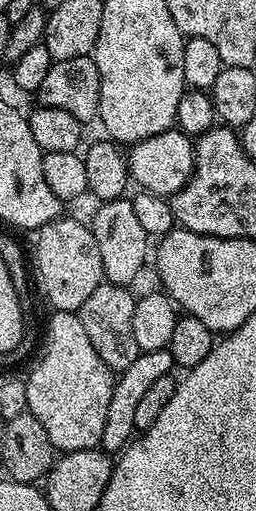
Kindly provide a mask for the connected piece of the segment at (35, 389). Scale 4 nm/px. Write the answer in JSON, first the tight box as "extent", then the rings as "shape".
{"extent":[25,311,115,453],"shape":[[[51,311],[49,315],[50,321],[47,322],[46,333],[42,336],[42,357],[35,362],[30,376],[25,377],[28,390],[26,407],[36,418],[36,422],[44,426],[48,438],[52,438],[52,446],[59,453],[97,448],[102,442],[104,422],[108,422],[108,406],[112,402],[115,373],[110,371],[104,358],[96,354],[84,331],[84,322],[80,322],[77,312]]]}

